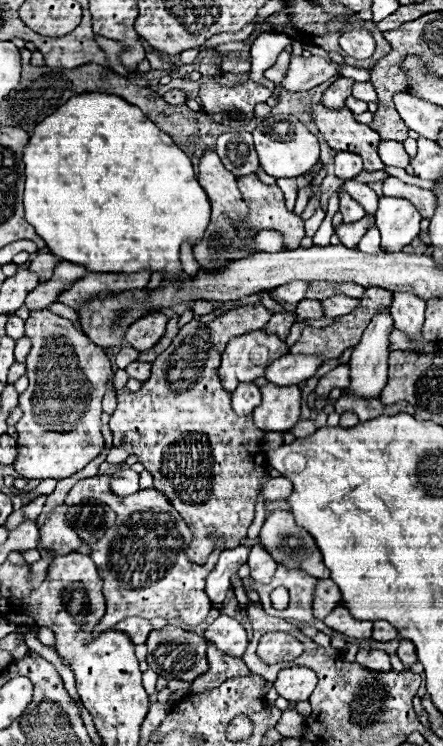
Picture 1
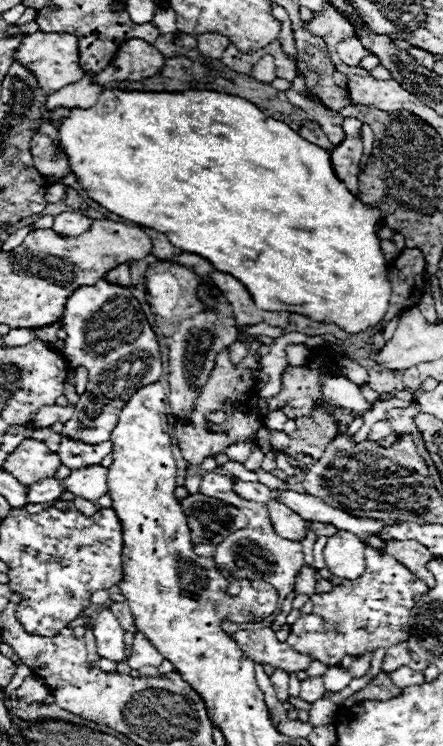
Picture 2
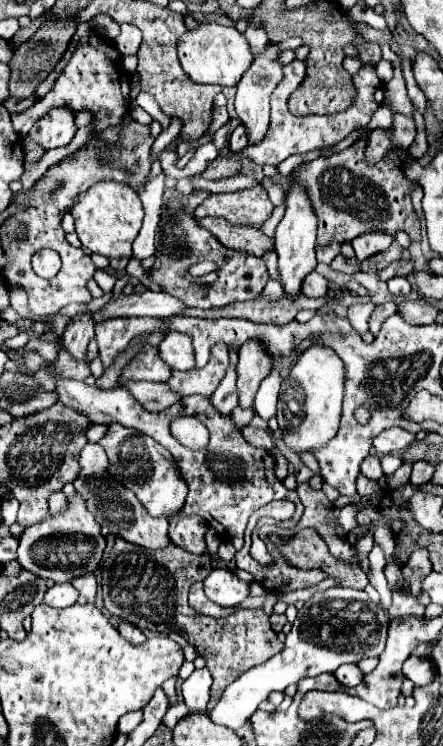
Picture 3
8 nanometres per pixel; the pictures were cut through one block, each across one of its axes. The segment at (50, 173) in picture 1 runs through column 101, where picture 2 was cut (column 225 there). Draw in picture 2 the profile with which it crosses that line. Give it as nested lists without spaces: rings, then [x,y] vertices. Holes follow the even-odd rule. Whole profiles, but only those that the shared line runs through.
[[[106,88],[92,108],[70,108],[70,114],[58,120],[54,126],[58,130],[58,146],[66,152],[66,158],[70,162],[70,172],[76,174],[80,186],[94,202],[98,202],[100,206],[124,220],[164,232],[170,238],[170,242],[180,250],[194,252],[210,260],[216,270],[232,274],[250,290],[256,306],[262,306],[262,310],[284,310],[310,316],[312,320],[336,322],[346,332],[360,332],[378,326],[382,316],[386,314],[390,304],[390,284],[386,278],[388,262],[384,260],[380,252],[380,240],[376,238],[376,232],[380,228],[380,210],[362,204],[360,198],[352,196],[348,188],[334,176],[330,152],[306,142],[302,136],[294,134],[290,126],[274,118],[268,118],[252,102],[216,90],[188,90],[176,94],[140,90],[126,92],[118,88]]]

